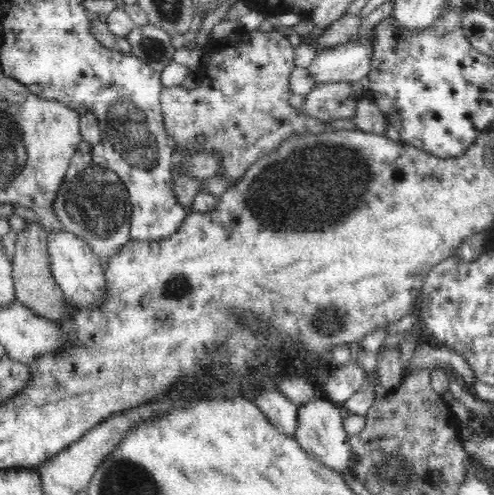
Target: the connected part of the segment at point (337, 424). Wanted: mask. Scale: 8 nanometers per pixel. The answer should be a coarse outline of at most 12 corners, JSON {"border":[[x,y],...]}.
{"border":[[341,405],[297,406],[293,436],[314,460],[340,474],[351,446]]}

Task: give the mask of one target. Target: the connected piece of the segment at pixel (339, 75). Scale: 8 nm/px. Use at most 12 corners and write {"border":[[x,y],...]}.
{"border":[[372,37],[318,50],[308,66],[315,83],[364,82]]}

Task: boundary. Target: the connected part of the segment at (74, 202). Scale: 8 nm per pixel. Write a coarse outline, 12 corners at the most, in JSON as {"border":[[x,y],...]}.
{"border":[[101,152],[72,155],[50,212],[104,260],[131,239]]}

